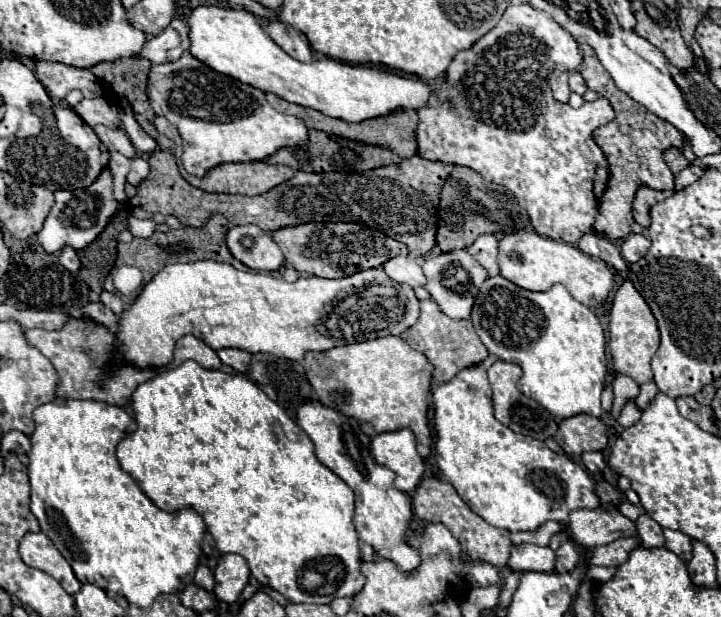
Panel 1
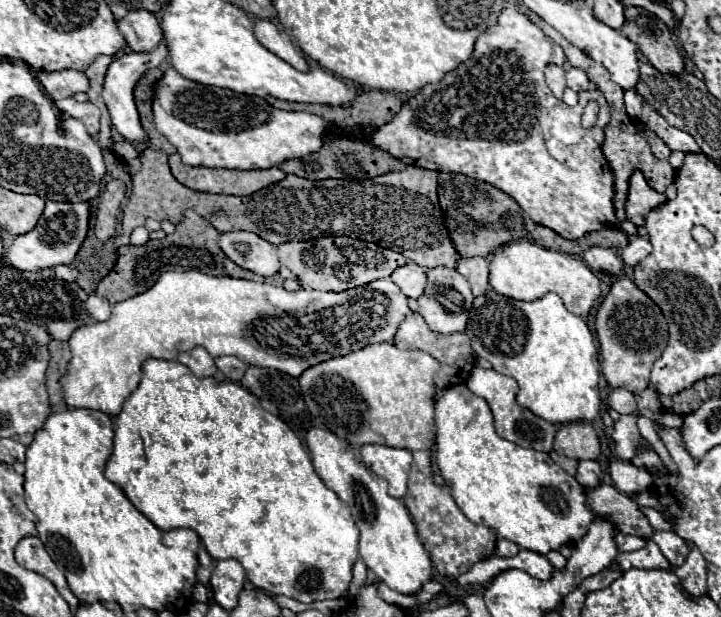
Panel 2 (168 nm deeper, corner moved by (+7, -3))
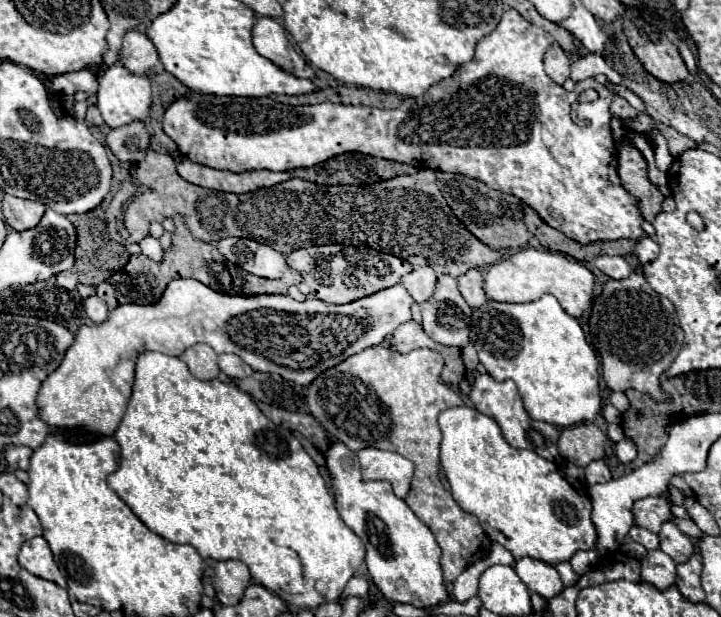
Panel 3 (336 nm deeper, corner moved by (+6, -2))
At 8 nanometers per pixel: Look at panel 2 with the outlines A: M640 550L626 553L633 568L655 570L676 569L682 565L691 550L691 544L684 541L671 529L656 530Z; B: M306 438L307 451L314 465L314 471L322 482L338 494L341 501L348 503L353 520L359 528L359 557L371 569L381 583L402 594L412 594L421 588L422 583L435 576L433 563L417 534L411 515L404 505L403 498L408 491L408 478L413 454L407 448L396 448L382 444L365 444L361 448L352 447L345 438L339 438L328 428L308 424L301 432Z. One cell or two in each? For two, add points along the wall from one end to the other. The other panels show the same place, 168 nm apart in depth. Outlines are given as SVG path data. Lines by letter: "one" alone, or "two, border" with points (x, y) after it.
A: two, border (650, 539), (656, 544), (671, 568)
B: two, border (358, 448), (360, 460), (369, 469), (387, 481), (387, 493), (402, 499)

